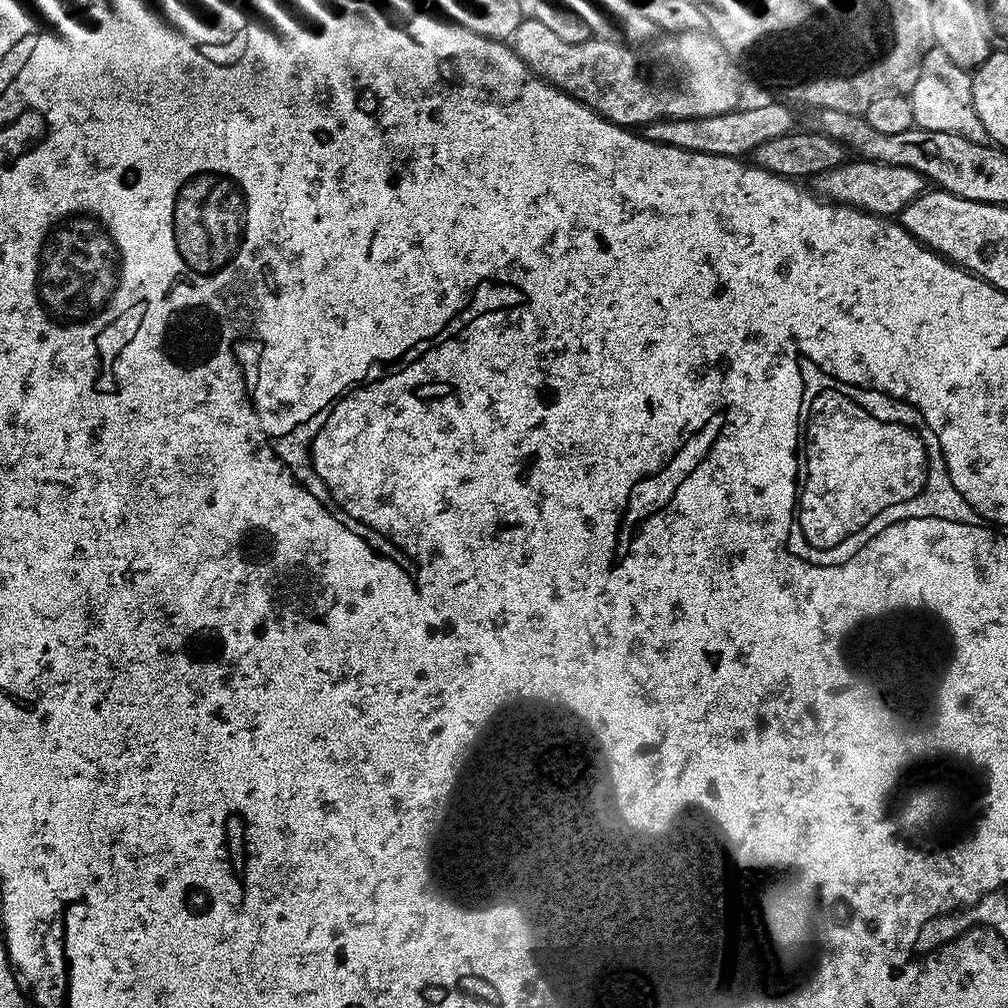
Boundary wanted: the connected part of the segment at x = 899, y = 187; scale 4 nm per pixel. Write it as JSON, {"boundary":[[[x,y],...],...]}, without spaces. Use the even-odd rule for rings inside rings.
{"boundary":[[[854,158],[814,177],[815,195],[833,204],[846,204],[869,212],[871,216],[899,217],[906,206],[917,200],[926,191],[926,181],[916,170],[906,166],[879,164],[877,160]]]}

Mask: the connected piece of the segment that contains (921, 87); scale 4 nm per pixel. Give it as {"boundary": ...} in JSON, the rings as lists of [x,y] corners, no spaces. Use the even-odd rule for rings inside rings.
{"boundary":[[[936,54],[925,63],[918,82],[912,87],[910,99],[915,127],[925,128],[927,132],[962,134],[962,138],[970,138],[970,142],[989,143],[986,126],[982,126],[982,118],[978,118],[972,104],[972,76],[947,56]]]}

